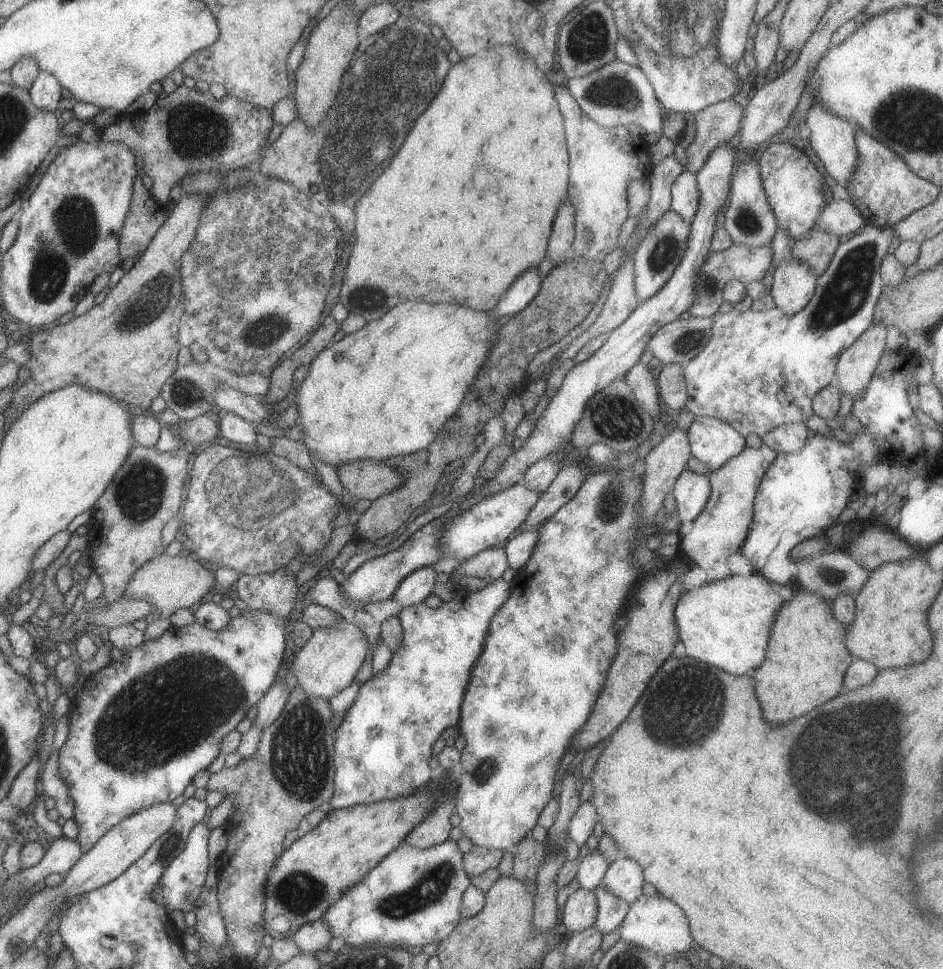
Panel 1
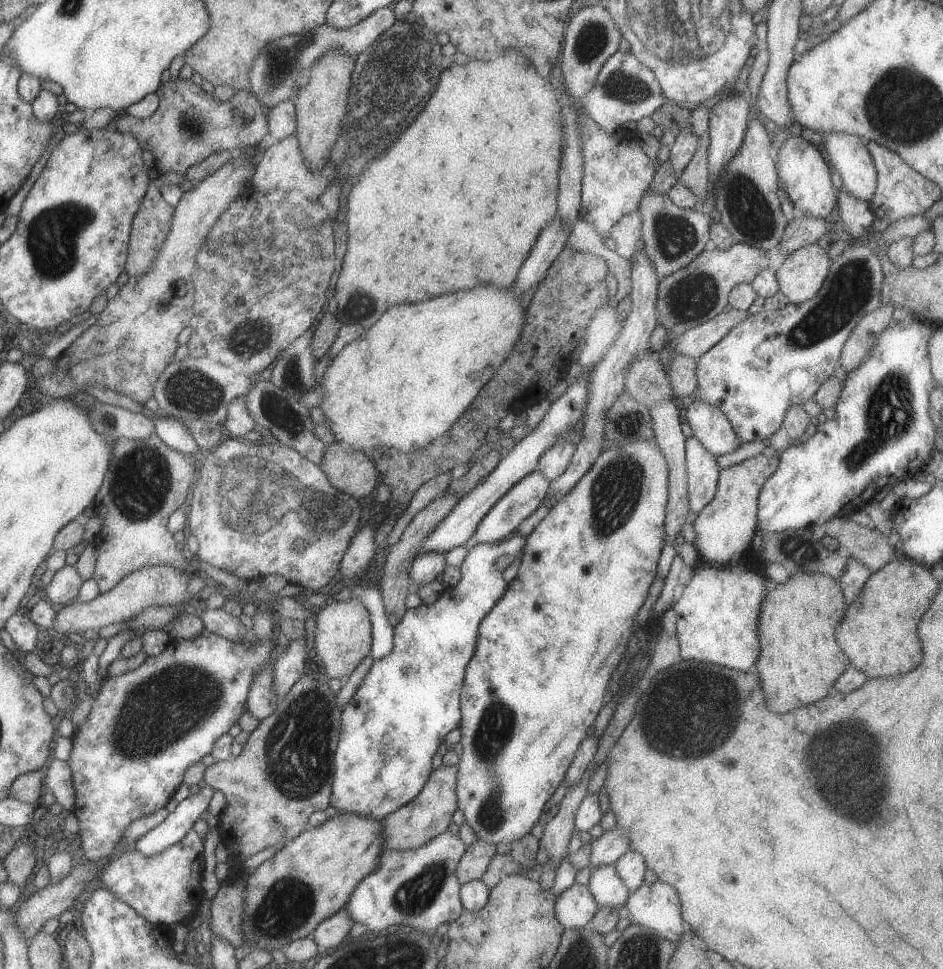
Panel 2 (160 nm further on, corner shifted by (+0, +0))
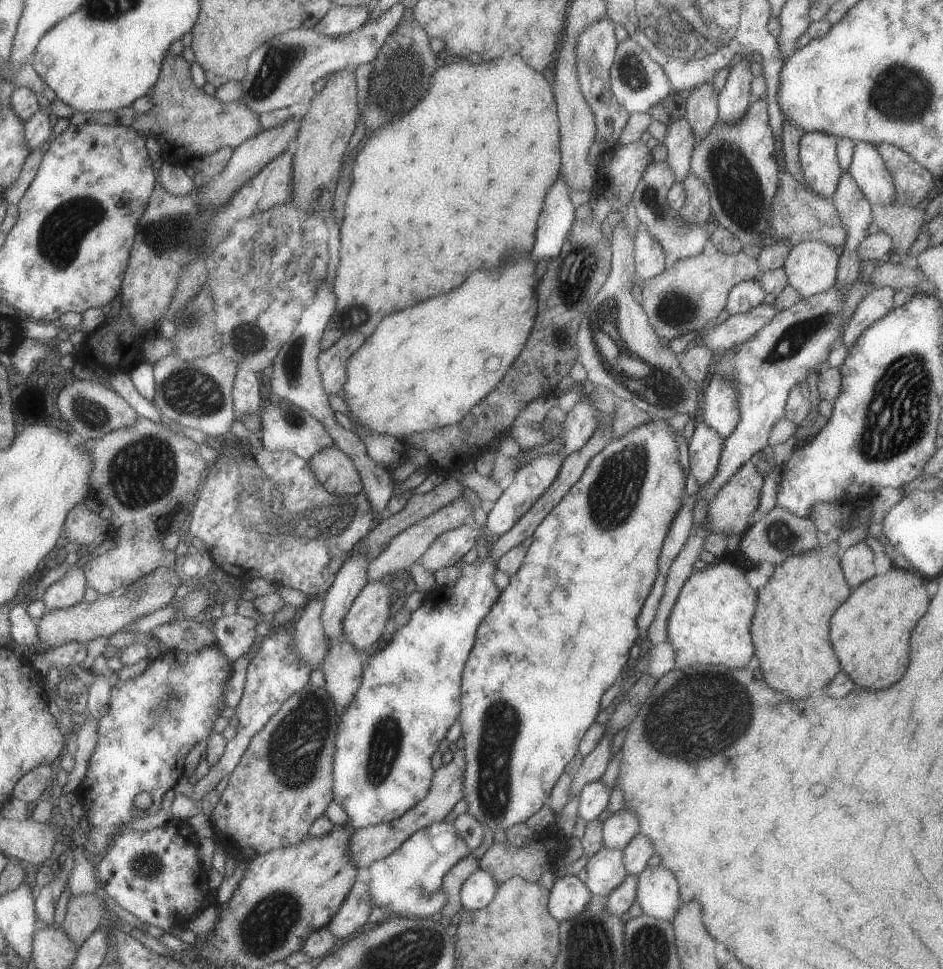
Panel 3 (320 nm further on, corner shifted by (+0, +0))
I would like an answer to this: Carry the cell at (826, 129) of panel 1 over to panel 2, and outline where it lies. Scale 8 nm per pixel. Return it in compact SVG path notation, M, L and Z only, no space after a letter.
M828 132L824 133L824 152L828 154L828 166L841 176L843 189L854 196L854 200L870 202L876 184L878 172L874 160L866 148L868 140L852 134Z

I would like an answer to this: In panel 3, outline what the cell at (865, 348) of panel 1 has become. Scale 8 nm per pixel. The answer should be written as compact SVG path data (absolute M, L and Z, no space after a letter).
M892 287L873 288L858 304L857 310L841 334L842 343L848 350L854 342L857 342L858 336L866 331L866 328L893 310L895 295L896 289Z

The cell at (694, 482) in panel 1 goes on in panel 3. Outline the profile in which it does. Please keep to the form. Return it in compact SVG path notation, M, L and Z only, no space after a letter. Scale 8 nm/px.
M697 420L697 426L689 444L690 469L700 488L706 486L716 473L725 440L709 425Z

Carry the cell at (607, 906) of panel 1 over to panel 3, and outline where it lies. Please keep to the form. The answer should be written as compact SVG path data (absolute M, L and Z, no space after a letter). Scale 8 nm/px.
M602 848L589 858L586 887L592 895L608 898L627 878L623 850Z

